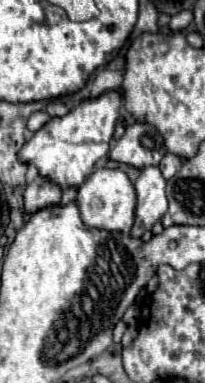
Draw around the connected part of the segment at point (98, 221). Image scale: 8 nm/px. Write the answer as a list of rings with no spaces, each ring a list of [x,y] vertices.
[[[97,168],[79,188],[77,194],[77,206],[83,218],[83,224],[89,228],[101,228],[101,230],[117,230],[117,232],[129,232],[135,218],[135,188],[129,180],[129,176],[115,168]]]

